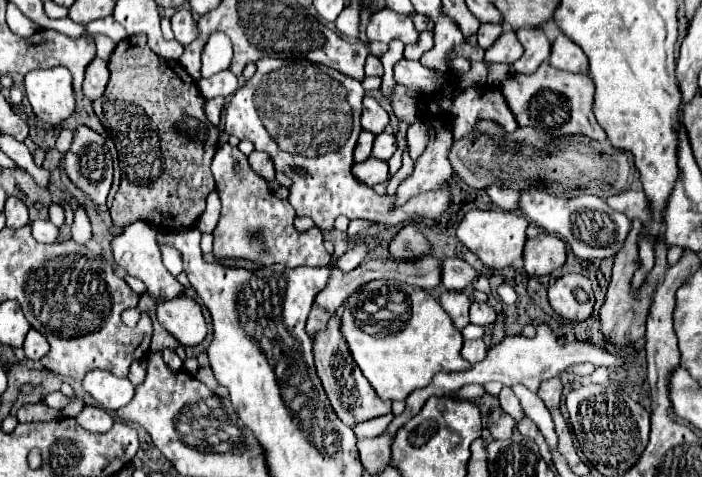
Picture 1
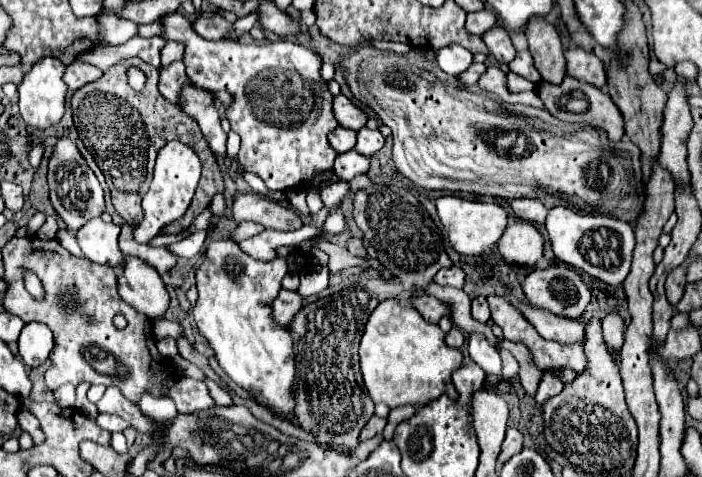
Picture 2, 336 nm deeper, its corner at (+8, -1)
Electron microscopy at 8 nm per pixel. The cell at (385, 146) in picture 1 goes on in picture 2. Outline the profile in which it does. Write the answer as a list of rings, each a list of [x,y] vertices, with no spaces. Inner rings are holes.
[[[362,128],[362,130],[358,132],[358,144],[354,146],[354,150],[370,158],[370,156],[376,154],[382,146],[384,146],[384,136],[380,134],[380,130]]]

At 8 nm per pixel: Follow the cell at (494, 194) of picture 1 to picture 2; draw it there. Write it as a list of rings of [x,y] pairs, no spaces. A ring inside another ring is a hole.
[[[516,198],[516,200],[510,200],[510,206],[520,220],[532,222],[532,224],[544,224],[548,214],[544,204],[534,198]]]

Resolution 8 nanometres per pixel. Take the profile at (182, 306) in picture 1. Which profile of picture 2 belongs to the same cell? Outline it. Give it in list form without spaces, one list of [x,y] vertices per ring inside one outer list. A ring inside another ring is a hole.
[[[138,258],[124,260],[124,268],[118,270],[118,286],[124,302],[146,314],[150,320],[162,318],[170,306],[170,294],[160,274]]]

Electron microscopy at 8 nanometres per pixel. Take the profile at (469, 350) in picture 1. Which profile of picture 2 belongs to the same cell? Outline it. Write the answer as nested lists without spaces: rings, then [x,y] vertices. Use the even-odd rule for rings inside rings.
[[[452,328],[448,334],[446,334],[446,344],[450,346],[450,348],[462,348],[462,344],[466,342],[466,338],[464,338],[464,334],[462,334],[462,330],[460,328]]]

